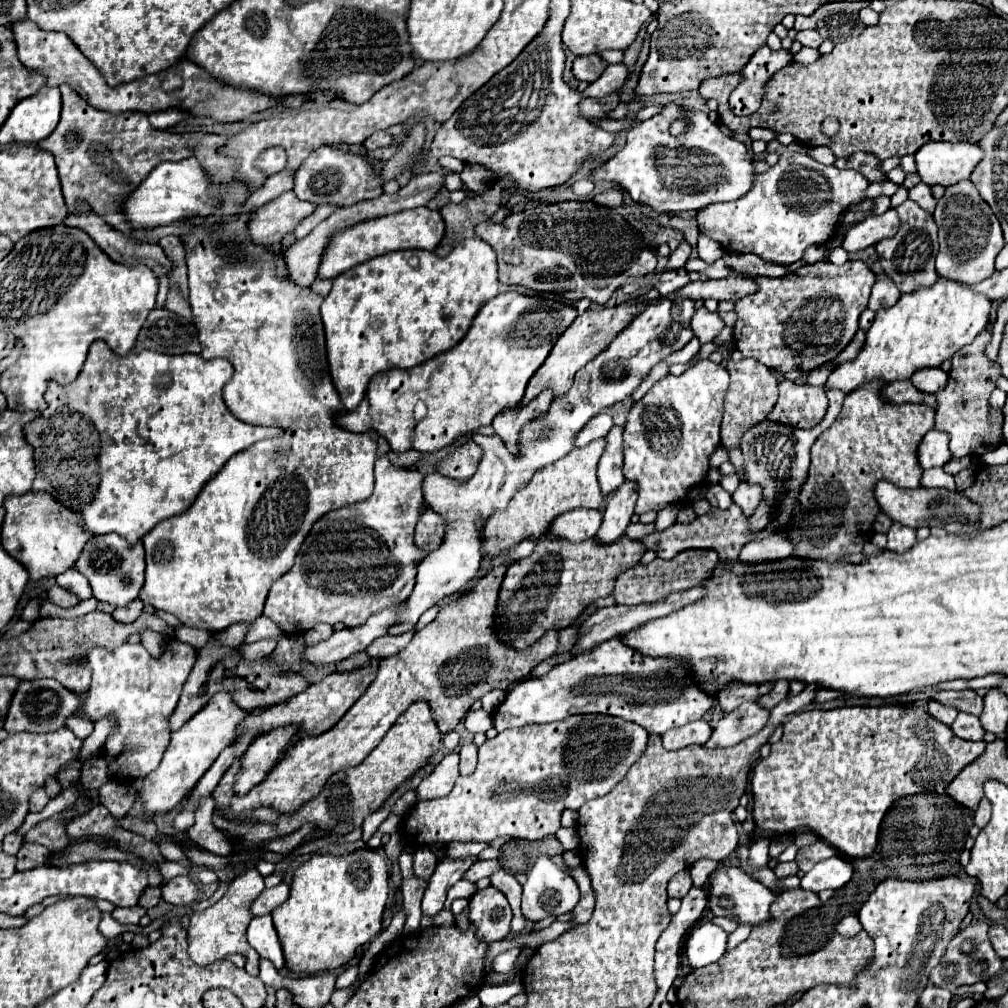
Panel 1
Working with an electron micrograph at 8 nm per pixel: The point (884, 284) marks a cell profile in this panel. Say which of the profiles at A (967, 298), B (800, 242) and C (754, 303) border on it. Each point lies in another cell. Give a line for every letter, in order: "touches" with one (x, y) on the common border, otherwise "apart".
A: touches (890, 307)
B: apart
C: touches (870, 293)

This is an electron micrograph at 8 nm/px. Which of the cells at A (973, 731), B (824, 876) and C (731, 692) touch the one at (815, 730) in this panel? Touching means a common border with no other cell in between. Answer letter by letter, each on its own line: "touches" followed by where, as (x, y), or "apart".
A: touches (962, 738)
B: touches (845, 856)
C: apart

